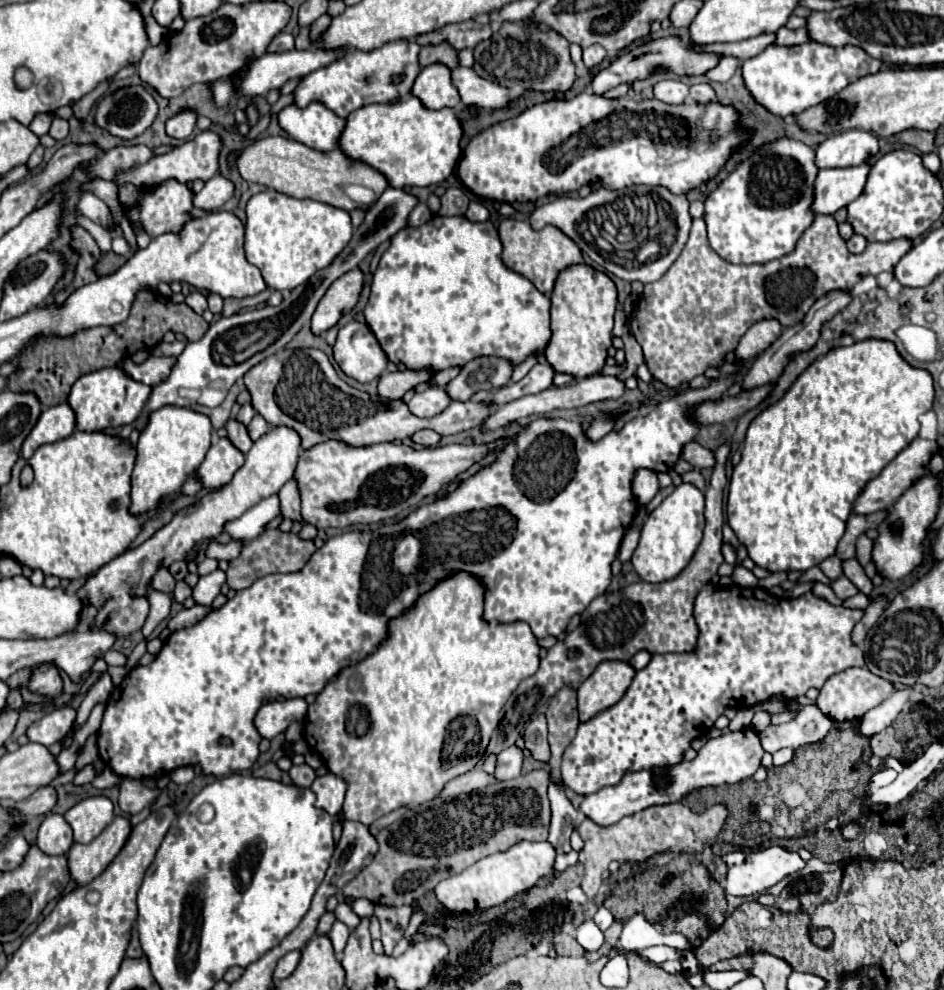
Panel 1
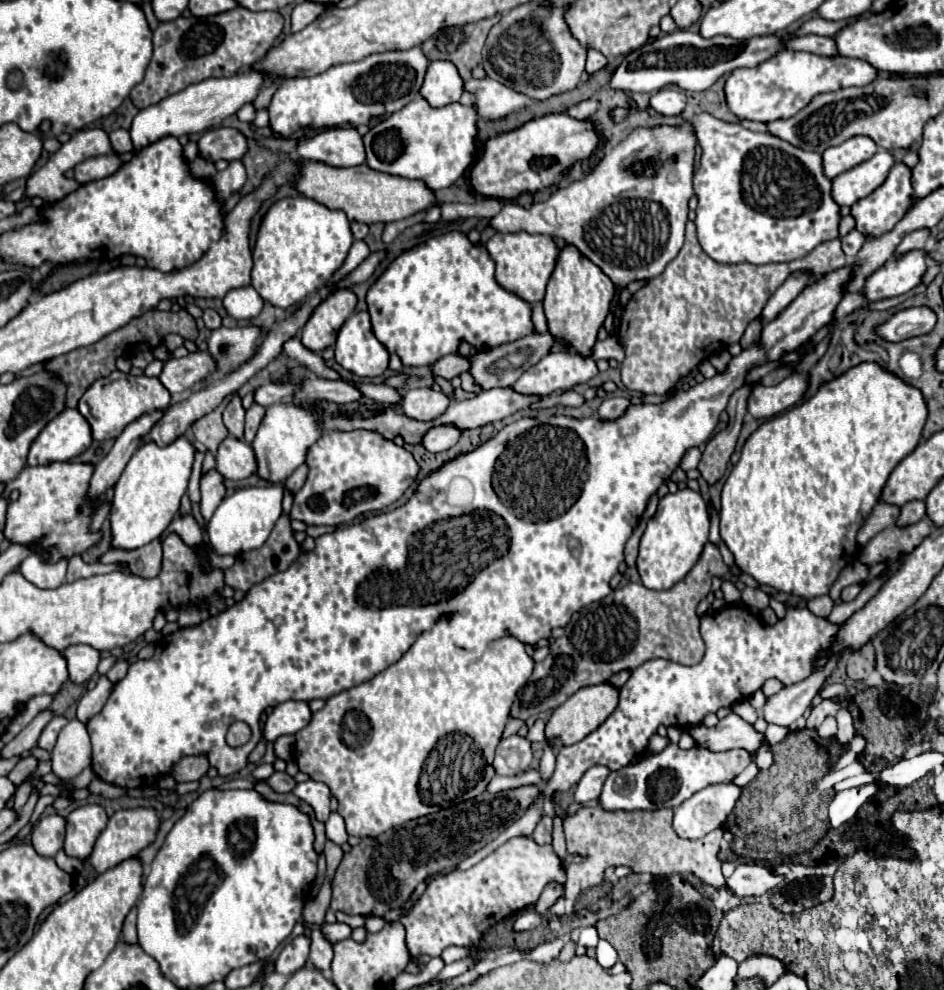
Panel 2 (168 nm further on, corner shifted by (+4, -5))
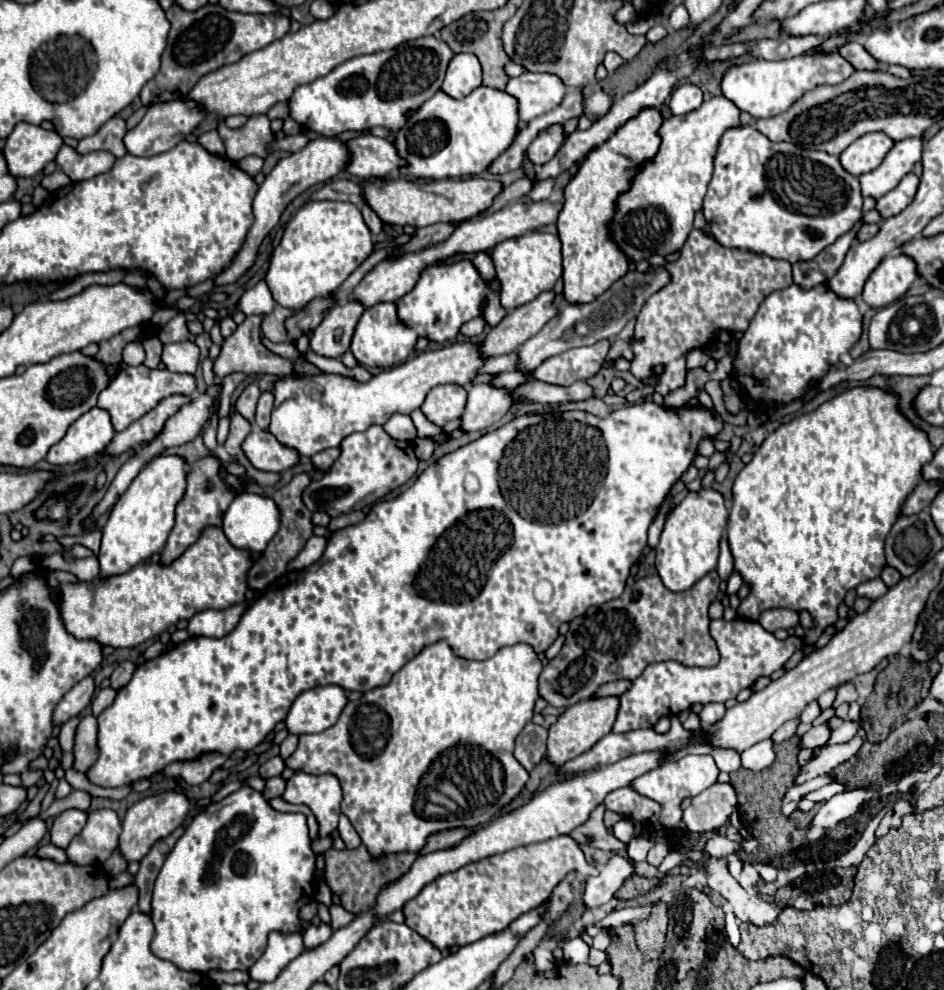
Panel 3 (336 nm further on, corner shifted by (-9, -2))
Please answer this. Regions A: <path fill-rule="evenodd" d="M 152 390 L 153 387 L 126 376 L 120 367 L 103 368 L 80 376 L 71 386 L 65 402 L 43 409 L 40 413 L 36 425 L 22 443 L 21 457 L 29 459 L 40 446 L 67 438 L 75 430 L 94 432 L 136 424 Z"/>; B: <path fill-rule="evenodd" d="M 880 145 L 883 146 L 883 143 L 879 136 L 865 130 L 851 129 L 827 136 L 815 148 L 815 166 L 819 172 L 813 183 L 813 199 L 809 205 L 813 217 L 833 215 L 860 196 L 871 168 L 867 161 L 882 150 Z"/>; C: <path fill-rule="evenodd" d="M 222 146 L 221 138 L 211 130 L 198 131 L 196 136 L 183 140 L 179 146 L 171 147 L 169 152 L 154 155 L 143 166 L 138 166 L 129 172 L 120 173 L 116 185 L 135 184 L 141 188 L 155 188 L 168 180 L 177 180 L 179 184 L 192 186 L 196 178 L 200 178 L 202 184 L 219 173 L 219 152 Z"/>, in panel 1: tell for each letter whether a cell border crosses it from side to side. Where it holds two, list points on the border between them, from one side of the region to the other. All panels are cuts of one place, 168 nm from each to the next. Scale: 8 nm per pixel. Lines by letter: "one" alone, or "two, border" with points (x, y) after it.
A: two, border (66, 401), (75, 417), (75, 429)
B: two, border (866, 163), (847, 167), (825, 167), (819, 169)
C: one

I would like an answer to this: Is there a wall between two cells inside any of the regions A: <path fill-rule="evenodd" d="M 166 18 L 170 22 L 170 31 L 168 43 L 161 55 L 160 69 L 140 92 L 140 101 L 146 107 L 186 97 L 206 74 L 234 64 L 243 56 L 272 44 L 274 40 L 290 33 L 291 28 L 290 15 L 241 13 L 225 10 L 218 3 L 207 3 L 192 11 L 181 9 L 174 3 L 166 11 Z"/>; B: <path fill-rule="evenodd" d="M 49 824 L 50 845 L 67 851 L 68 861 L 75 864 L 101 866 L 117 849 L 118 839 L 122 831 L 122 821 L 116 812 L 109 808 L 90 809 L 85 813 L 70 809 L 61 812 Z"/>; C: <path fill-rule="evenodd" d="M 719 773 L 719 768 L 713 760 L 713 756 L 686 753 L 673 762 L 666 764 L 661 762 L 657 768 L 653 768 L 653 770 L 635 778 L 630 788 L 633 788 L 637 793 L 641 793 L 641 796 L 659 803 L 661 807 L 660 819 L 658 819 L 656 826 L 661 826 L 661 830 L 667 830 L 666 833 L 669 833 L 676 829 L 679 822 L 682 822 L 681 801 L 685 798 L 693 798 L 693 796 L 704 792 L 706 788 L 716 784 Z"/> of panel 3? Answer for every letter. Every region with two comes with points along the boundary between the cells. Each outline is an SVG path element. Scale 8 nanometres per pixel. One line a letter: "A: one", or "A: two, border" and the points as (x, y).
A: one
B: two, border (87, 813), (84, 825), (66, 848)
C: one

